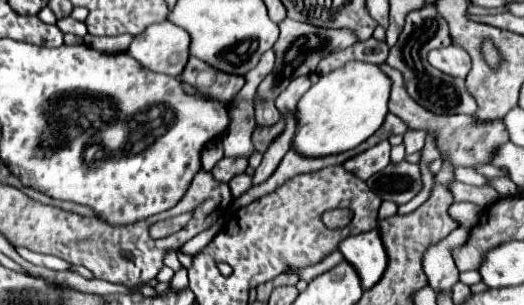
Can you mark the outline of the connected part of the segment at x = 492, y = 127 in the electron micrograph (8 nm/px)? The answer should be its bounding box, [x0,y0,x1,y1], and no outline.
[380,65,506,167]

